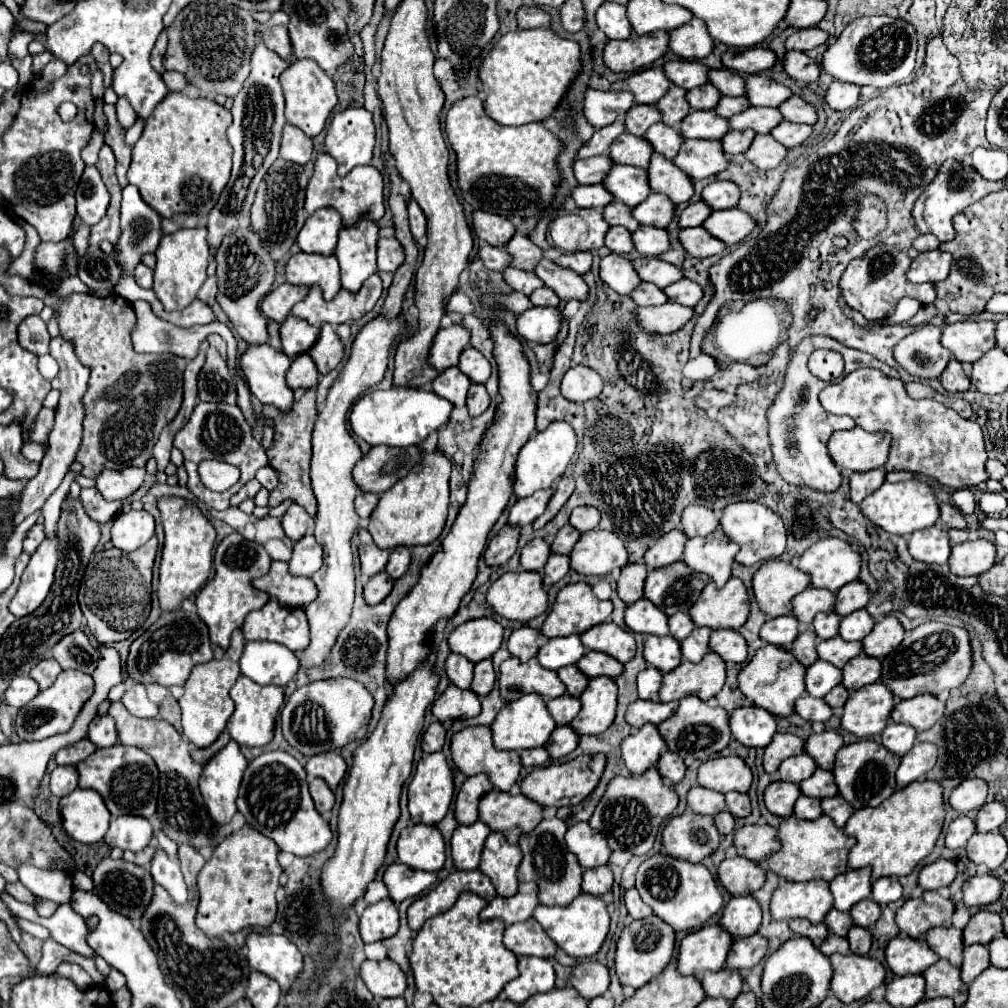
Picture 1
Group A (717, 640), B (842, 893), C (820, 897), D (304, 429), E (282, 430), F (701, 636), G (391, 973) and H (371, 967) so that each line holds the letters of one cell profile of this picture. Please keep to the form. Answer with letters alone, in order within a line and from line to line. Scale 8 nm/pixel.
A
B
C
D E
F
G H

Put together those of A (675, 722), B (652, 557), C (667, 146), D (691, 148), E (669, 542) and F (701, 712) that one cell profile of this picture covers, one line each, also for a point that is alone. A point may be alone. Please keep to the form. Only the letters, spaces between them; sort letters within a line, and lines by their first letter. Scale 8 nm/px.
A F
B E
C
D

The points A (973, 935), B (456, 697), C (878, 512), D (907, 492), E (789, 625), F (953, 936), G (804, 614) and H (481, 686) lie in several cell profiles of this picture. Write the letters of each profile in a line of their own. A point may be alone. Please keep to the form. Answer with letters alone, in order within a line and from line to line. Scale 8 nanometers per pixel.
A
B
C D
E
F
G
H

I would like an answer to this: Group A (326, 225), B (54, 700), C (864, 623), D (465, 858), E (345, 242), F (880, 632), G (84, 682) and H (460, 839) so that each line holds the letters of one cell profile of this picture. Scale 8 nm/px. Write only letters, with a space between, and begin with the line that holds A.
A
B G
C
D H
E
F

